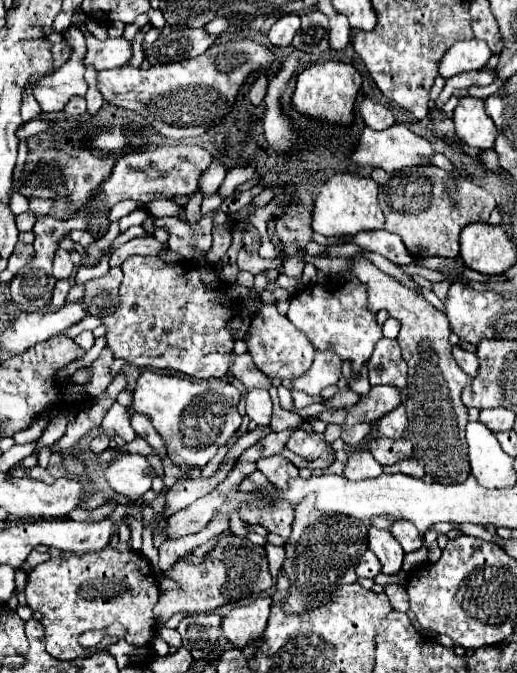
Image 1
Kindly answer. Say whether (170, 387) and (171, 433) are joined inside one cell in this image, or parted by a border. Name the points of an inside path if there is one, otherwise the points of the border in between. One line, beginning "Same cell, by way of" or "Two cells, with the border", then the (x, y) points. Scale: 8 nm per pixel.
Same cell, by way of (172, 411)

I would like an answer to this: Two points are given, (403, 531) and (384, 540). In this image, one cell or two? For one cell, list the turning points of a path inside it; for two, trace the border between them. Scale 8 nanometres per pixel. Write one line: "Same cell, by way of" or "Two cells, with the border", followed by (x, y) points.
Two cells, with the border (390, 530), (405, 553)

